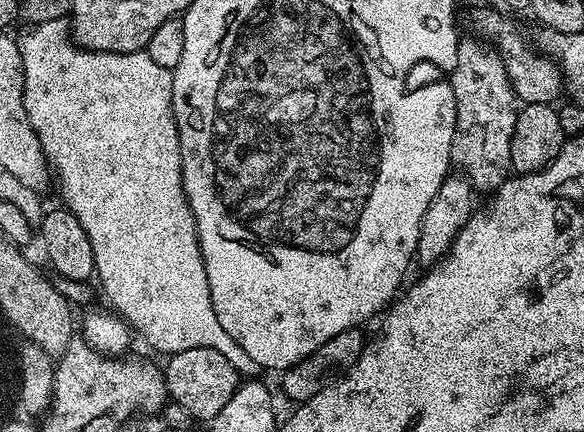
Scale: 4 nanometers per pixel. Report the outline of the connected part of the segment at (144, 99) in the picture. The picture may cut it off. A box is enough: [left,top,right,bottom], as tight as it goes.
[19,20,262,378]

